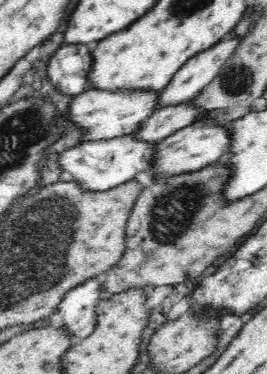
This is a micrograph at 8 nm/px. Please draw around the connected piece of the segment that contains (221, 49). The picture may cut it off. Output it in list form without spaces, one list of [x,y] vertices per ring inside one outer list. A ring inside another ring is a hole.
[[[223,38],[208,51],[190,58],[170,79],[170,83],[156,92],[155,110],[176,107],[196,97],[218,75],[226,59],[235,52],[241,39]]]

